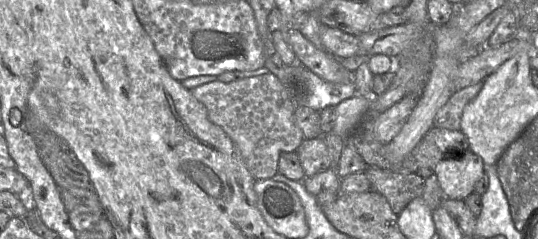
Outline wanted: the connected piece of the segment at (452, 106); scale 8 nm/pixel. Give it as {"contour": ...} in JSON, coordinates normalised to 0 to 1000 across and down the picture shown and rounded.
{"contour":[[[892,339],[842,389],[831,431],[812,469],[805,531],[855,544],[864,448],[890,393],[896,364],[898,339]]]}

